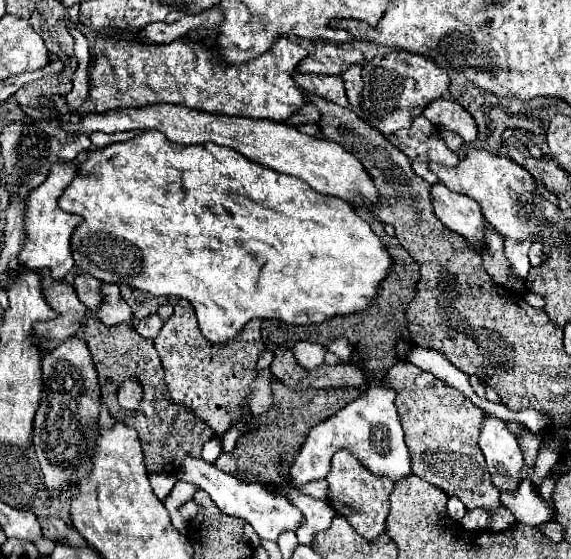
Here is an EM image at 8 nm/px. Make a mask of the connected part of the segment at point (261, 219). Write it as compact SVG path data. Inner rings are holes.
M146 131L126 143L114 143L104 149L88 151L76 179L72 181L72 185L68 185L58 205L60 209L68 213L76 213L84 217L84 221L72 235L72 255L74 255L76 267L80 267L84 273L90 273L104 283L130 285L134 289L140 289L152 295L166 295L166 297L174 295L174 297L188 299L194 305L202 335L212 343L234 341L236 333L254 317L278 319L292 325L312 325L312 323L324 323L338 315L352 315L358 311L366 311L376 299L380 283L388 277L394 265L392 255L384 247L382 239L370 229L370 225L362 217L358 217L358 213L354 211L350 203L340 201L338 197L320 195L312 187L308 187L304 181L292 175L284 175L274 169L268 169L264 165L258 165L234 149L220 147L214 143L180 145L180 143L168 141L160 131Z

